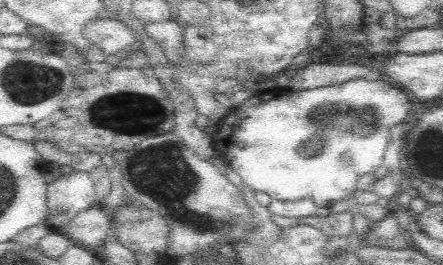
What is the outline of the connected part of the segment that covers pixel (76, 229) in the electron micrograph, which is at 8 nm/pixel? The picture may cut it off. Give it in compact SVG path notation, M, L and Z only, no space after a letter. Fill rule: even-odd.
M98 204L80 211L56 231L70 238L74 245L94 248L110 238L111 224L112 216L107 216Z

